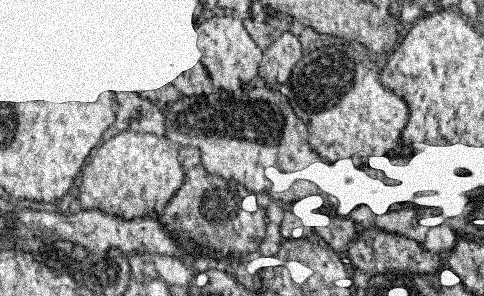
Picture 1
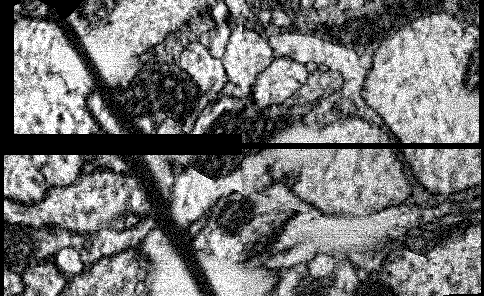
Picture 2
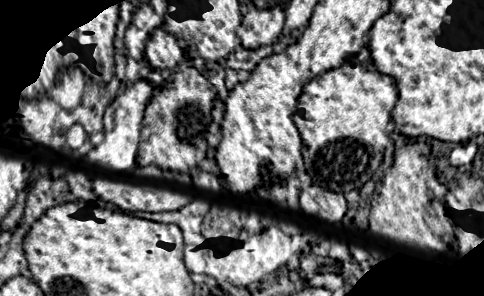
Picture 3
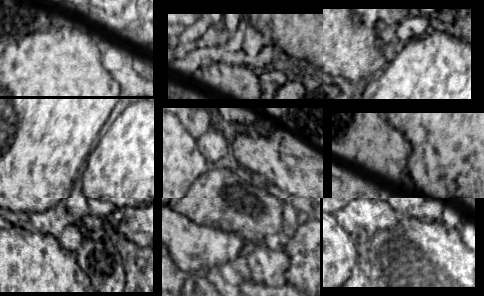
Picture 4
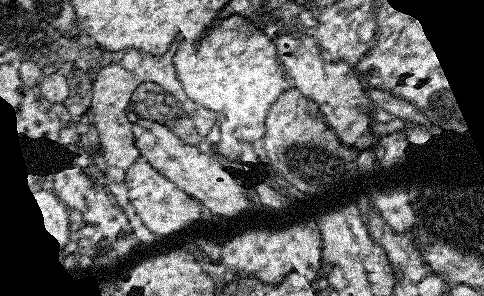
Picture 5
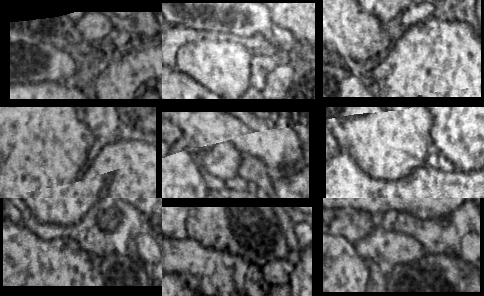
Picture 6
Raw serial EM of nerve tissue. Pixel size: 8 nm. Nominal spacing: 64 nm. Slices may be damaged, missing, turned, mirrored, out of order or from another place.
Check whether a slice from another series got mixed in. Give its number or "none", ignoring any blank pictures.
none

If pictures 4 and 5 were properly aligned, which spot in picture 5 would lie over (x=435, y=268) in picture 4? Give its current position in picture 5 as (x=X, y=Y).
(x=467, y=242)

